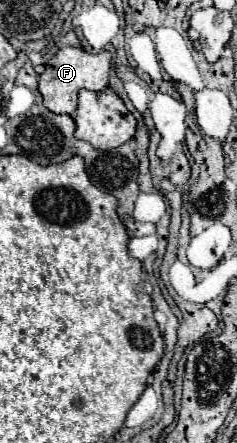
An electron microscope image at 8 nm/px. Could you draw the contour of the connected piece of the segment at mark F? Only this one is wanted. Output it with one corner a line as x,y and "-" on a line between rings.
60,48
48,62
46,70
38,76
38,92
42,96
44,106
54,114
72,114
76,110
76,98
82,88
88,90
104,90
108,86
110,72
110,52
88,54
82,48

